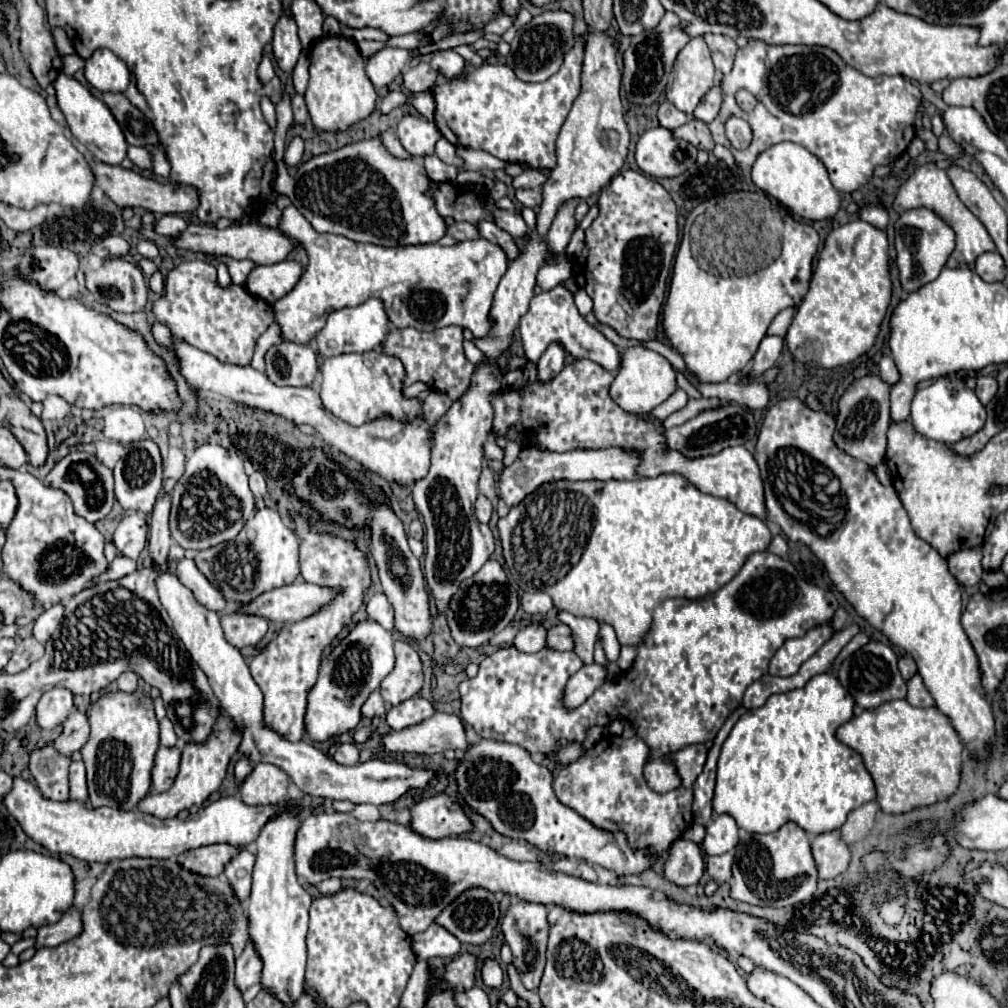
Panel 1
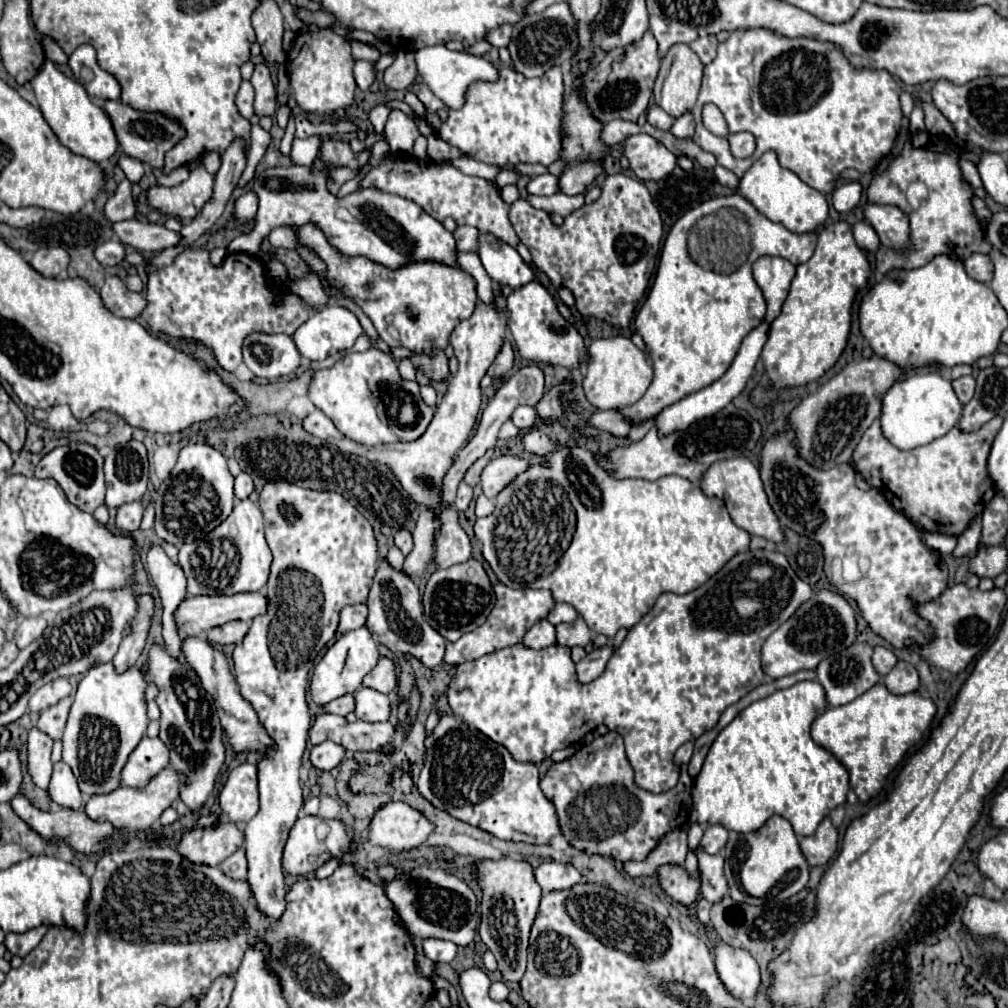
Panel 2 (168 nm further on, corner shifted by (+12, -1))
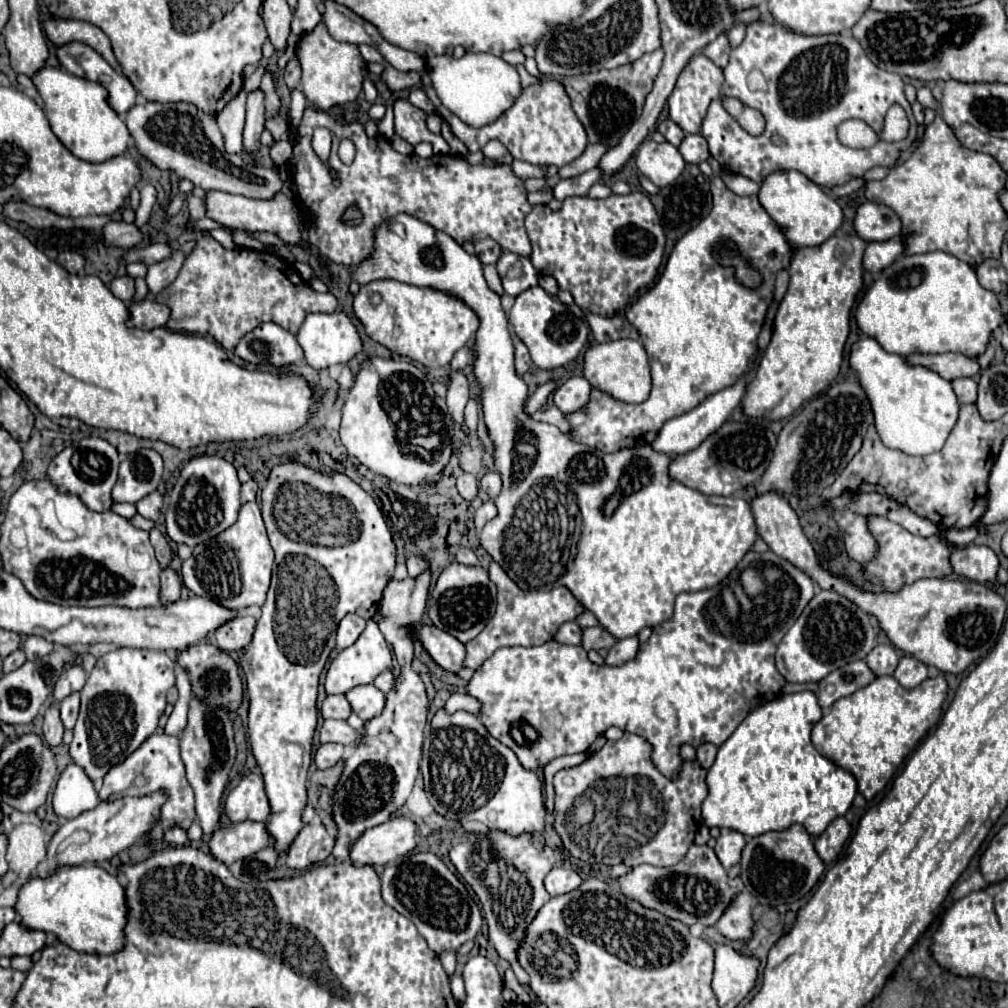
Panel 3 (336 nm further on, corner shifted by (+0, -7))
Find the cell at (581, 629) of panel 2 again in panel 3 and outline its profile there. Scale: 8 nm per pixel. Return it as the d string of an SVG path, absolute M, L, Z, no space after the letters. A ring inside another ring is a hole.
M602 626L584 628L582 630L582 648L584 650L600 650L600 648L612 648L616 644L616 638L608 634Z

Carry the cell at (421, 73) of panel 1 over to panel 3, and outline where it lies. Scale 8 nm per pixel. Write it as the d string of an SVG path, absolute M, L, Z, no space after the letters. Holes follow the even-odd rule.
M384 64L384 72L380 74L380 78L384 80L384 84L390 90L404 90L404 88L414 88L420 82L420 74L418 72L400 72L390 64Z

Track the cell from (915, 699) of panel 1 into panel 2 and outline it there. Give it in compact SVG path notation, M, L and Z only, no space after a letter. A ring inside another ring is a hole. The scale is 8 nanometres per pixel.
M898 662L896 668L888 676L884 676L884 686L896 696L916 692L920 688L918 672L916 672L916 668L912 664Z

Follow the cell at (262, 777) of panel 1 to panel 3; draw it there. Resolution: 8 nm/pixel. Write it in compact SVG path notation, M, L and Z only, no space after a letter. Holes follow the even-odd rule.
M248 774L240 780L240 784L228 794L224 812L230 822L266 822L270 816L270 804L264 792L262 776Z

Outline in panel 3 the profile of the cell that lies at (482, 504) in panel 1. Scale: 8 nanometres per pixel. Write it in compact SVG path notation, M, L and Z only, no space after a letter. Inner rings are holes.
M462 472L458 476L458 492L464 500L472 500L478 492L478 478L470 472Z

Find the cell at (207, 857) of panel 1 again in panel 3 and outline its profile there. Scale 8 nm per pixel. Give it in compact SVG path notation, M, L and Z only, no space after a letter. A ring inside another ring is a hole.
M244 820L218 828L210 838L210 852L214 858L230 866L232 862L252 856L258 850L270 846L270 834L266 822Z

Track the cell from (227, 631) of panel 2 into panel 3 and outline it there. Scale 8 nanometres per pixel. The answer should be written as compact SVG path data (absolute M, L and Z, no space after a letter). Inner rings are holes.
M236 616L232 618L232 622L224 622L224 626L216 628L214 638L222 650L234 652L248 646L254 628L256 628L256 620L252 616Z

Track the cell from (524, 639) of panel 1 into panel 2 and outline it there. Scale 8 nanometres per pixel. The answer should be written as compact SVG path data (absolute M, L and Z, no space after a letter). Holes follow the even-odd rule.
M548 620L536 622L522 638L522 646L526 646L526 648L540 650L540 648L548 648L552 644L556 644L556 630Z

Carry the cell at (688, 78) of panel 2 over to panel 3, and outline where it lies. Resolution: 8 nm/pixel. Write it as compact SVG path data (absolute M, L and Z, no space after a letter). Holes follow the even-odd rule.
M696 54L688 66L680 72L678 80L676 80L676 86L670 94L670 98L667 100L667 107L670 108L670 118L686 132L686 134L698 134L700 132L700 126L702 126L702 120L706 116L706 110L710 106L710 102L714 98L720 98L720 86L724 82L724 76L722 76L722 70L712 62L708 60L706 56L702 54Z

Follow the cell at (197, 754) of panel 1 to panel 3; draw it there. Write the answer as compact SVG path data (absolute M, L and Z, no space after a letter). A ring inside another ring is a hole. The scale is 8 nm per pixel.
M162 792L142 798L120 798L114 802L100 802L94 810L88 810L72 820L64 820L48 842L48 858L30 874L30 878L46 878L48 874L54 874L54 870L58 870L60 866L80 866L86 862L110 860L118 852L130 848L134 842L140 842L144 838L144 834L158 820L158 812L164 800L166 798Z

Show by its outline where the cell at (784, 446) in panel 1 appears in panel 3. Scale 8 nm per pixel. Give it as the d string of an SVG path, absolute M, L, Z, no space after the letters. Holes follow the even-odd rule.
M870 516L868 526L870 526L872 536L880 544L880 550L878 550L878 556L872 562L864 564L864 576L870 582L880 582L884 590L896 592L904 584L912 584L920 578L946 578L948 574L952 574L950 546L948 546L948 540L944 538L944 534L946 534L944 528L940 528L940 534L922 538L922 536L910 534L900 524L890 522L882 516Z

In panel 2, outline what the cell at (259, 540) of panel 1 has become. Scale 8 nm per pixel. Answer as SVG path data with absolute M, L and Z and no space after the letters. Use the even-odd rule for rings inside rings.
M242 500L232 514L204 540L184 544L178 562L188 578L188 596L216 596L234 592L260 592L268 582L272 552L264 536L264 516L252 500Z

